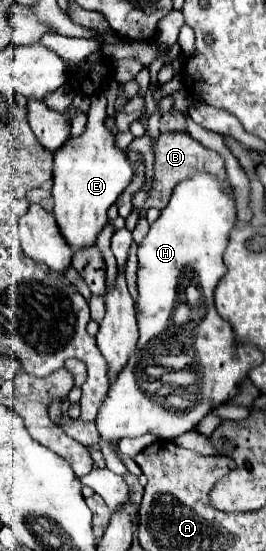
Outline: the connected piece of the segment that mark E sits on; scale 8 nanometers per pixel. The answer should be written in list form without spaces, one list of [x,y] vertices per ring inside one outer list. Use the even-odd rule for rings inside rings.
[[[92,95],[90,101],[84,133],[68,137],[66,143],[54,151],[54,215],[74,251],[94,245],[98,233],[108,223],[108,207],[116,203],[134,175],[128,155],[116,147],[116,135],[106,127],[106,97]]]

